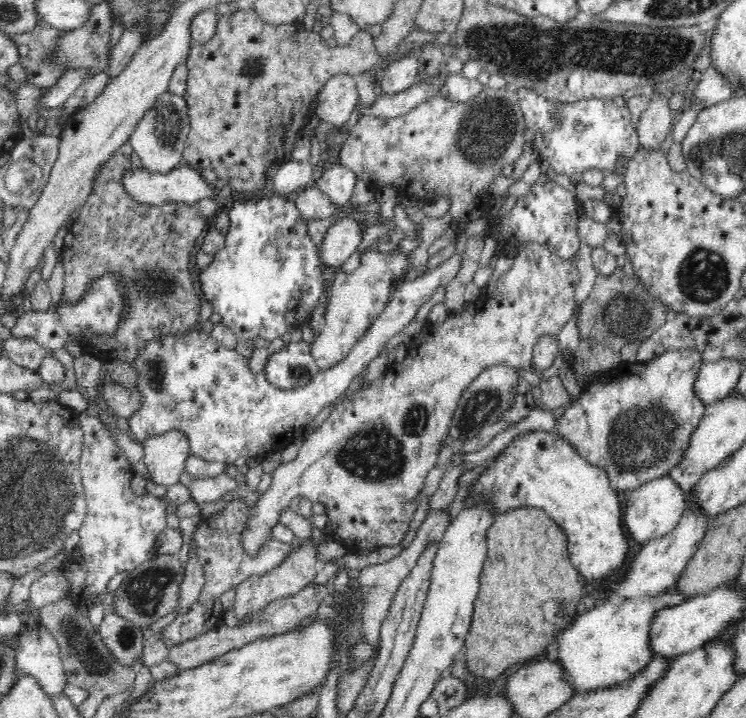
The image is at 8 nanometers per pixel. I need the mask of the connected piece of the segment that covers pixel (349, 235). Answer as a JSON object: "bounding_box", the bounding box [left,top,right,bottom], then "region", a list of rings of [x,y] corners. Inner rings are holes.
{"bounding_box":[318,216,362,268],"region":[[[350,216],[331,225],[318,249],[321,263],[332,268],[342,266],[362,242],[361,225]]]}

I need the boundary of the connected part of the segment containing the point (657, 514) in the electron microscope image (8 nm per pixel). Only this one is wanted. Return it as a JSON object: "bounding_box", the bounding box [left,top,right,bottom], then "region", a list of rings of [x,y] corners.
{"bounding_box":[624,475,686,546],"region":[[[665,475],[653,479],[637,489],[632,489],[627,495],[624,526],[628,534],[642,546],[642,542],[650,542],[654,538],[663,538],[679,523],[686,508],[686,493],[683,488],[674,484],[670,476]]]}

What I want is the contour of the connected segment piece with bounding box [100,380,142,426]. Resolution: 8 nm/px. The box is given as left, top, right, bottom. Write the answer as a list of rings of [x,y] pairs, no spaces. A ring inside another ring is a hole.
[[[102,380],[102,385],[102,398],[111,408],[111,414],[124,426],[129,416],[140,410],[141,395],[136,390],[126,389],[116,383],[109,384],[105,380]]]

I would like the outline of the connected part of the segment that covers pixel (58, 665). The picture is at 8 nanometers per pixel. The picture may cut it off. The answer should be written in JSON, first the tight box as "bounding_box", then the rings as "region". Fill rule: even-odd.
{"bounding_box":[15,628,67,702],"region":[[[26,628],[18,638],[18,654],[15,664],[26,675],[38,677],[40,687],[54,702],[56,694],[64,692],[67,680],[60,656],[59,644],[50,631]]]}

